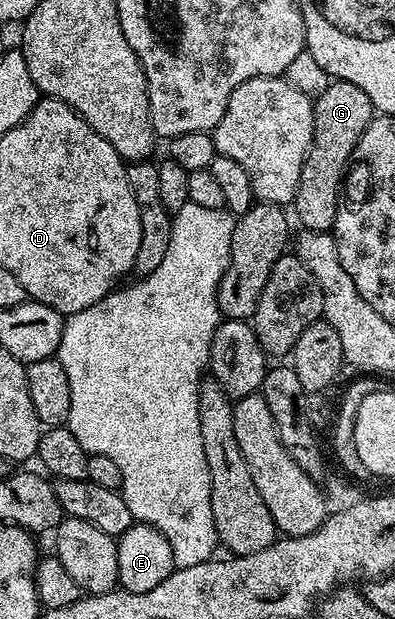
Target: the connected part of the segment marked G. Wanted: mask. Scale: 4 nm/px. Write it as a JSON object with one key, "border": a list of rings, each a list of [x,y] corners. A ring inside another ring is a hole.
{"border":[[[336,80],[330,81],[329,87],[323,91],[322,94],[316,98],[313,104],[313,142],[309,146],[309,152],[305,155],[305,163],[301,169],[301,175],[299,176],[299,188],[295,192],[291,203],[292,213],[295,215],[297,213],[297,218],[302,223],[300,224],[306,230],[324,230],[326,232],[332,231],[333,221],[335,220],[335,212],[337,211],[337,203],[341,201],[343,197],[343,179],[347,173],[347,167],[350,165],[351,159],[353,157],[353,149],[359,144],[359,140],[363,136],[363,132],[367,128],[367,124],[375,117],[375,111],[371,100],[367,96],[367,92],[363,92],[363,88],[355,88],[355,84],[347,84],[346,82],[339,82]]]}

